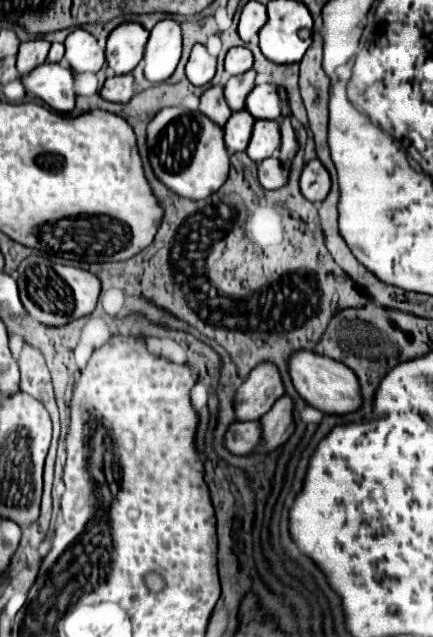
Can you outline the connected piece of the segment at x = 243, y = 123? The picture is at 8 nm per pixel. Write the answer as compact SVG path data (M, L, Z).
M234 112L224 126L224 142L230 152L244 152L250 142L254 118L250 112Z

